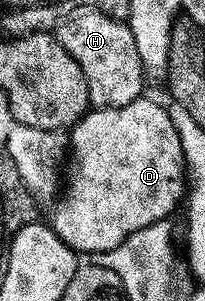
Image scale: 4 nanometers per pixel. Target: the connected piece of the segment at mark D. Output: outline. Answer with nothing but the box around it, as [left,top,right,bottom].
[50,97,182,253]

